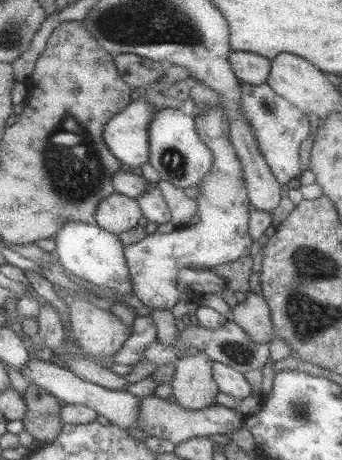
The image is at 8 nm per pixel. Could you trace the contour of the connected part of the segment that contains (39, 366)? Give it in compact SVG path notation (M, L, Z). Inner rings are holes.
M31 359L26 362L21 368L22 375L29 376L33 385L36 385L53 396L56 396L64 404L82 404L88 406L98 412L99 415L105 416L111 423L118 427L131 428L138 423L138 406L140 398L125 390L111 390L101 387L85 380L78 378L66 366L61 367L56 363L41 361L39 359Z

